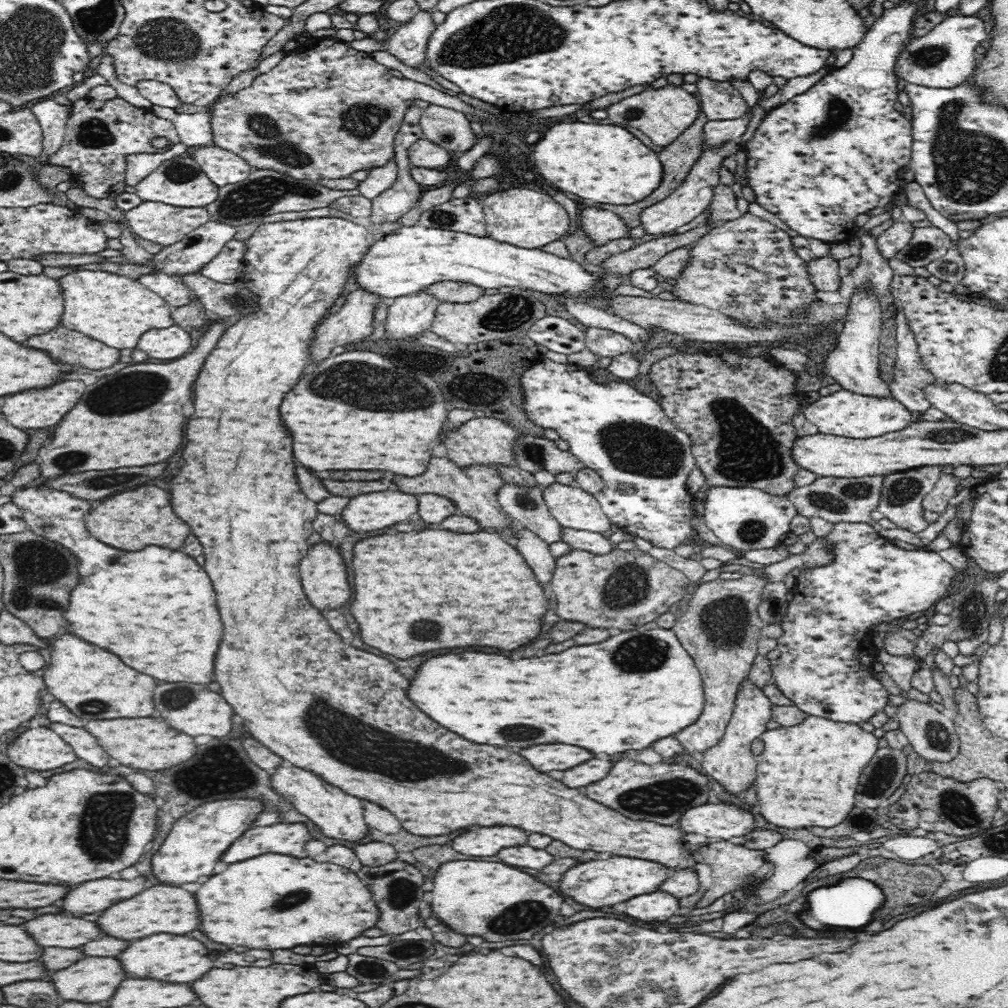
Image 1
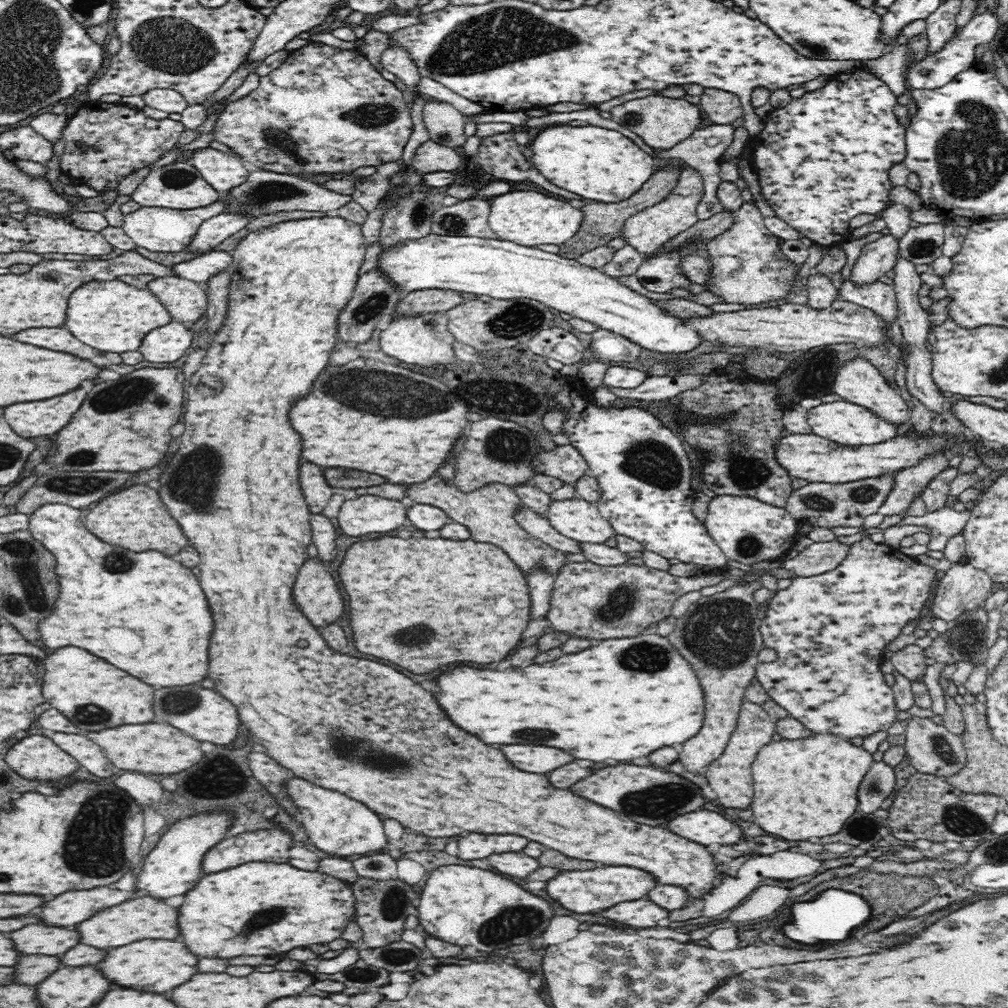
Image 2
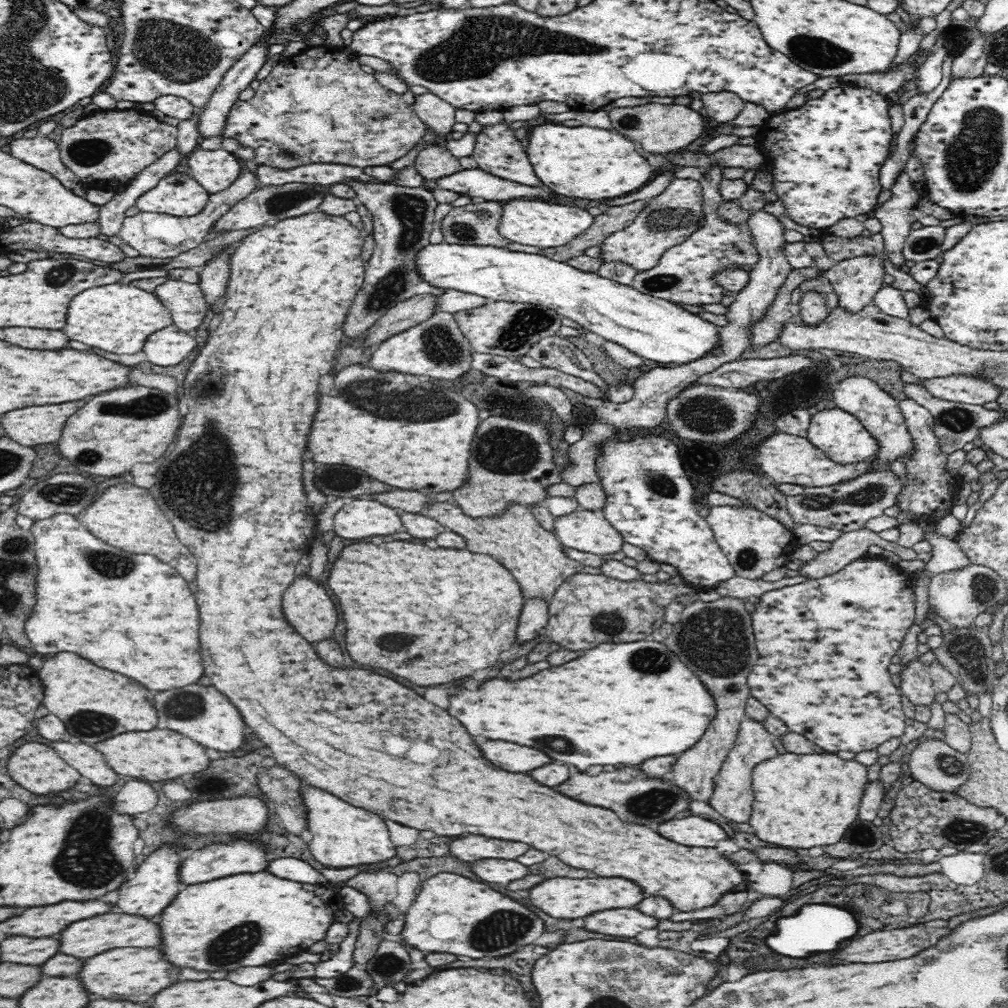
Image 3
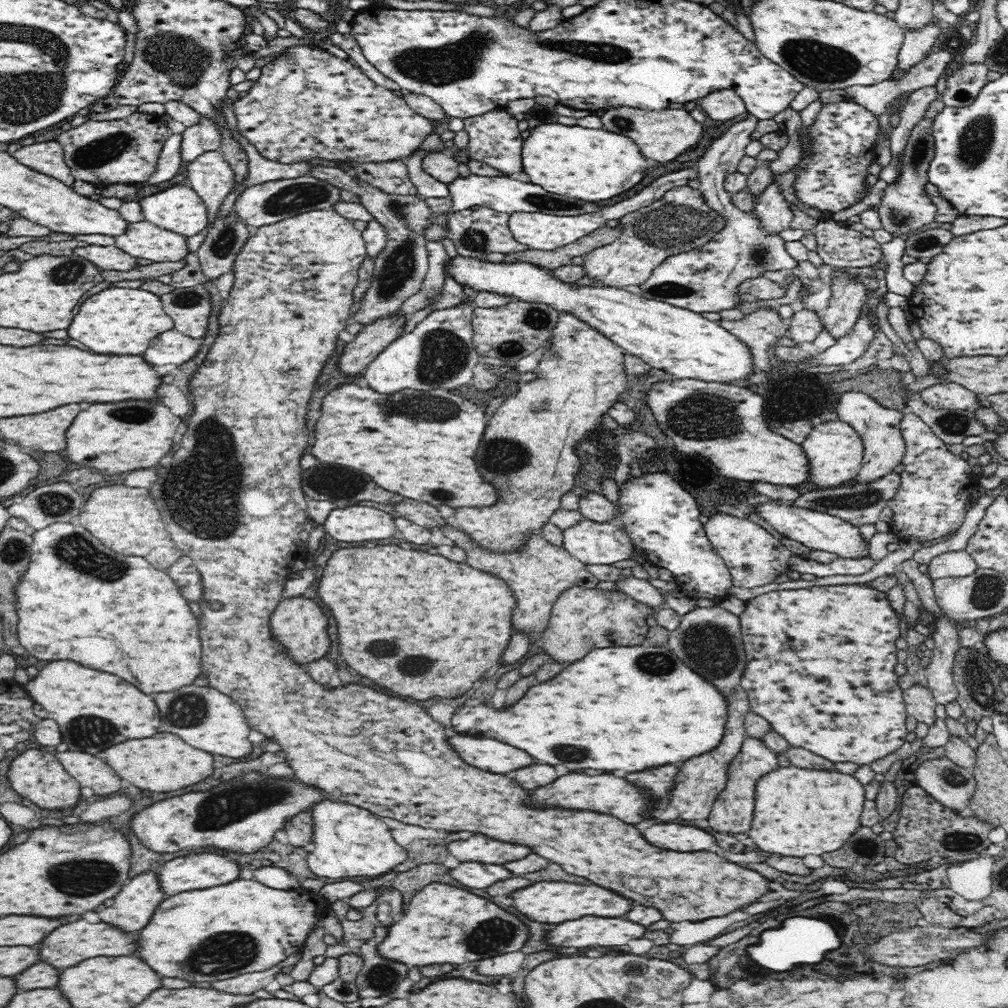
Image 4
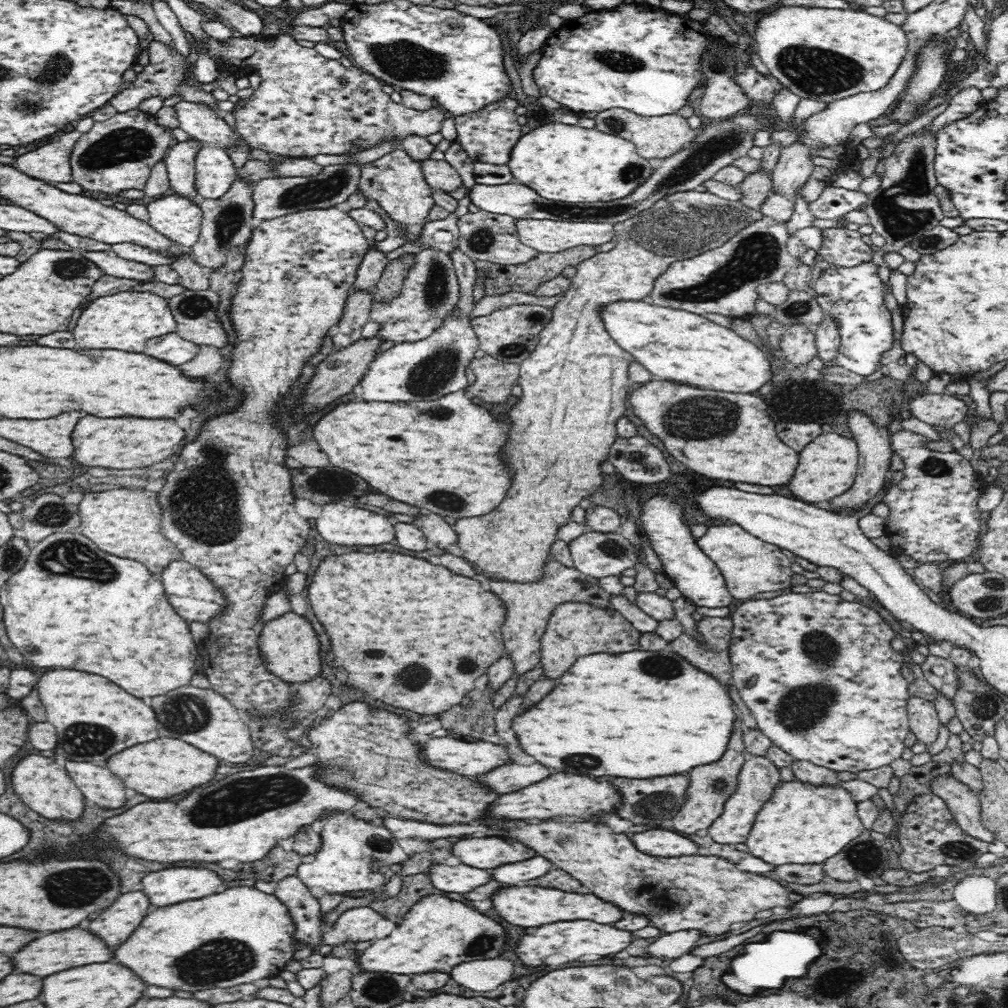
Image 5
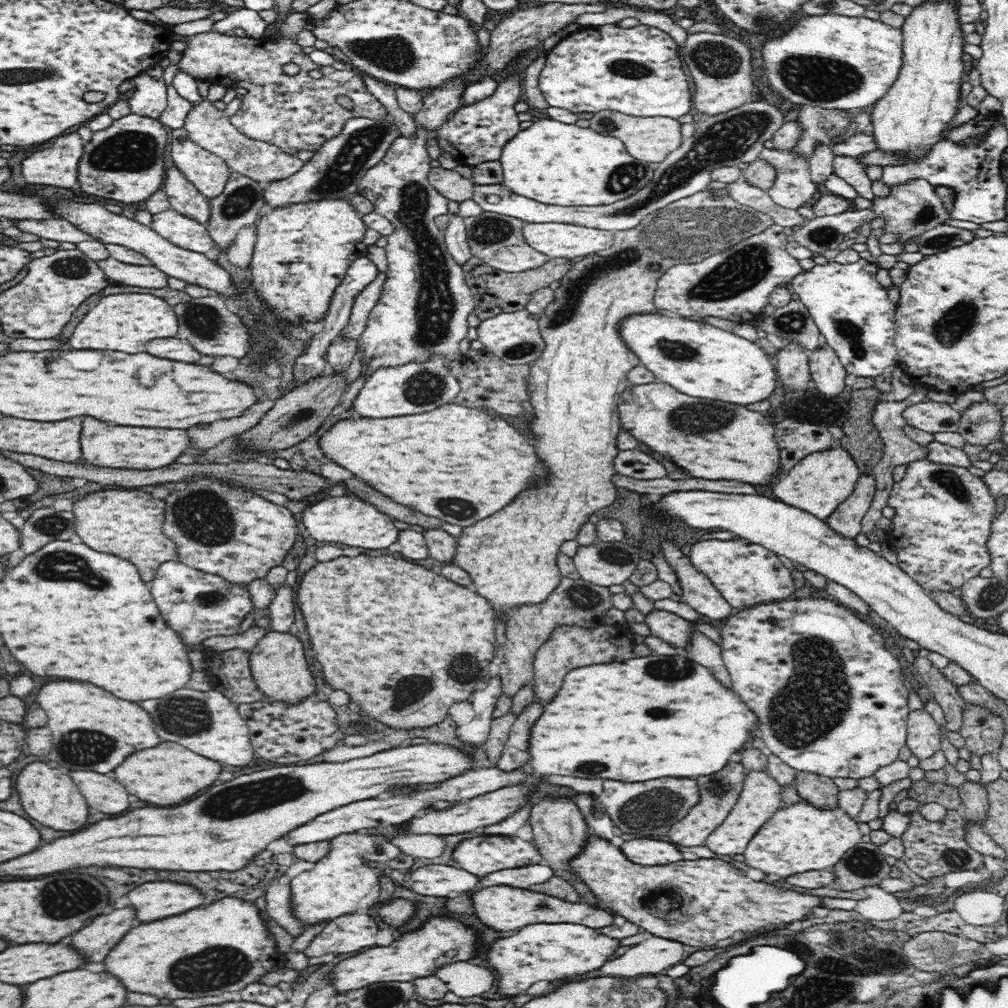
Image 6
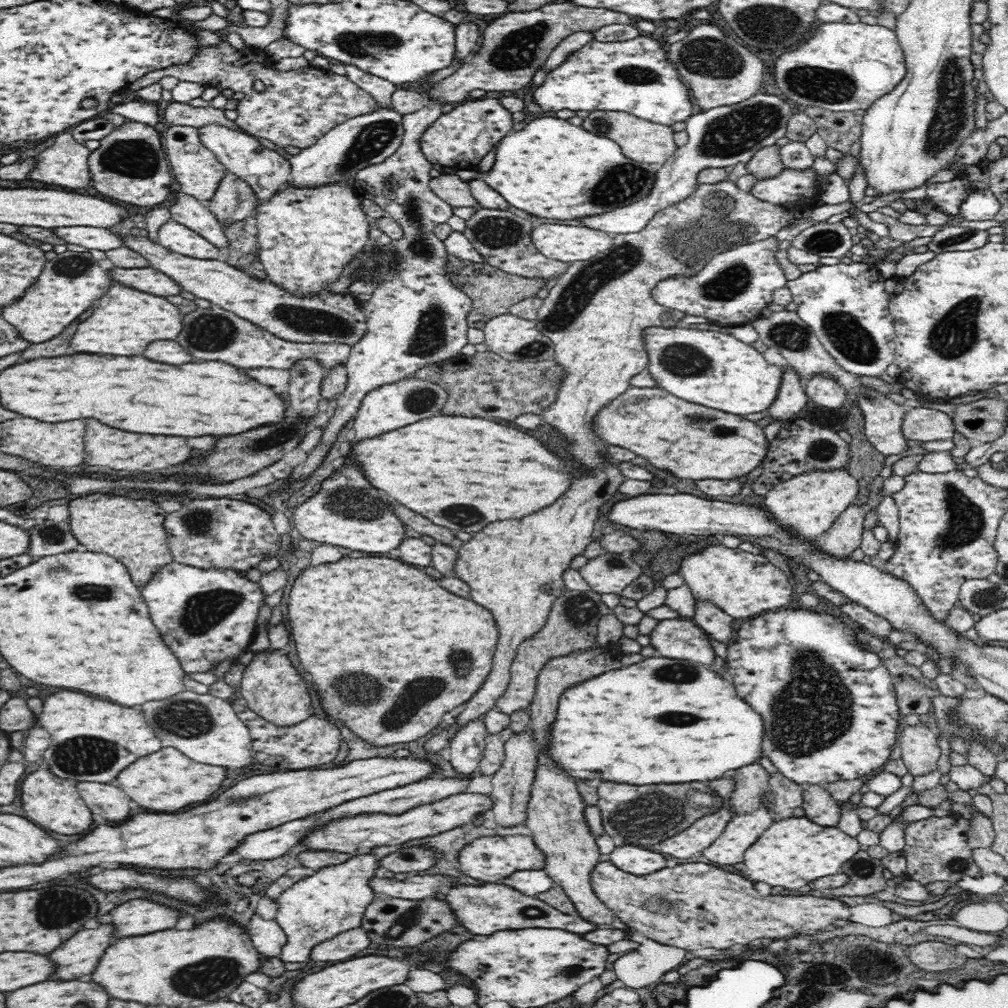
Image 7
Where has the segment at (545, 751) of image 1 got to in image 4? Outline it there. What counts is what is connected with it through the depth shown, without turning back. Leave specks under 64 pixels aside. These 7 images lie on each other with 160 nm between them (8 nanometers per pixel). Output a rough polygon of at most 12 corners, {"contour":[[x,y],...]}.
{"contour":[[451,733],[466,764],[506,774],[534,764],[524,750],[492,738]]}

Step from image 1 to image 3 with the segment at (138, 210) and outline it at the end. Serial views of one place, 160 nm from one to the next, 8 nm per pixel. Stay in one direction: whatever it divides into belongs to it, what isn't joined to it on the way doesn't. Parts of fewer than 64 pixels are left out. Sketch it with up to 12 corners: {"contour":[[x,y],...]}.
{"contour":[[241,165],[192,217],[140,211],[118,236],[140,256],[174,258],[258,186]]}

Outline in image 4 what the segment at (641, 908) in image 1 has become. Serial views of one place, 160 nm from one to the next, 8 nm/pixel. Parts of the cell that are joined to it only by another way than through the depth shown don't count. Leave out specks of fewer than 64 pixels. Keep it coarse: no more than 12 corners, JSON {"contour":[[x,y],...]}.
{"contour":[[583,916],[552,926],[546,944],[572,948],[624,946],[646,926]]}

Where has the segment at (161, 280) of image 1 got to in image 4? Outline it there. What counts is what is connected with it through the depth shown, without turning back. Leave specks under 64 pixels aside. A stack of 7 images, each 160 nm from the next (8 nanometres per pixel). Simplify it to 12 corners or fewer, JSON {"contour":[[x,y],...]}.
{"contour":[[203,284],[160,296],[174,328],[204,339],[210,293]]}

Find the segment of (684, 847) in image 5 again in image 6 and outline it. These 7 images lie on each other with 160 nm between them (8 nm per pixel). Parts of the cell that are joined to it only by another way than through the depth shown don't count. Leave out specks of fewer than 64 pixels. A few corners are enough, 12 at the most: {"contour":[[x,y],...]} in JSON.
{"contour":[[626,837],[630,862],[664,866],[686,858],[666,840]]}

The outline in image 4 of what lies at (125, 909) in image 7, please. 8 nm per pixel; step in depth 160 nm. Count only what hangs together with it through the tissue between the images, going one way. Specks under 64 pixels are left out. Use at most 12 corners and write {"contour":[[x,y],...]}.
{"contour":[[191,853],[160,867],[174,896],[238,879],[242,868],[217,853]]}

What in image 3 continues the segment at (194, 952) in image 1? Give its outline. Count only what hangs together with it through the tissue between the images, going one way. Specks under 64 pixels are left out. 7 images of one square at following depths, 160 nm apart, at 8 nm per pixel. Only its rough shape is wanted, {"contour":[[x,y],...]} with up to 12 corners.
{"contour":[[159,946],[87,958],[89,996],[146,1002],[178,982]]}

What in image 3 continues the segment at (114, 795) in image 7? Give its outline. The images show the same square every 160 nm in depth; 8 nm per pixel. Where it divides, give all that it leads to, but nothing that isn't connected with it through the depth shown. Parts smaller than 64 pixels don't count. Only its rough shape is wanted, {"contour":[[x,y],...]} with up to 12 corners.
{"contour":[[80,742],[48,744],[96,791],[118,782],[120,775],[104,755]]}

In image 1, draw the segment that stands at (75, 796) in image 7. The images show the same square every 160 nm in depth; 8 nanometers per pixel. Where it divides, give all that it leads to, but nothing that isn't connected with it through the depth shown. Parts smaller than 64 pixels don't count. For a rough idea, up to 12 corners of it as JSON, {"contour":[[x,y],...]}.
{"contour":[[49,727],[29,728],[8,746],[8,758],[30,771],[77,759]]}

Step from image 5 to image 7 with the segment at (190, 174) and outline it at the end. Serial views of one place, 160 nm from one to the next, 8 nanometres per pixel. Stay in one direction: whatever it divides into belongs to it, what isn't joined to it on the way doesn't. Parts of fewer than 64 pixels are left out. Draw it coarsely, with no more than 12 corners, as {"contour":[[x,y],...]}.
{"contour":[[181,192],[169,210],[220,249],[228,246],[222,224],[210,208]]}

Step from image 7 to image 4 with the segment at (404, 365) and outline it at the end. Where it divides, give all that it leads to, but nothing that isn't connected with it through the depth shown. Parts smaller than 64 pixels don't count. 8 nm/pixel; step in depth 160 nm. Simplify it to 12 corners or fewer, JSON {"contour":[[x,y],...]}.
{"contour":[[400,159],[365,162],[354,168],[360,180],[386,194],[417,194]]}

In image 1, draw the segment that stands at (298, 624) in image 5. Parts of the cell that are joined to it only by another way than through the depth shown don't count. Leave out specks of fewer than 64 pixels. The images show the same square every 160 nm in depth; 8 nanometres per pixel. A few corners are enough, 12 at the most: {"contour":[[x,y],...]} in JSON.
{"contour":[[330,542],[300,564],[310,604],[320,612],[350,600],[346,564]]}

